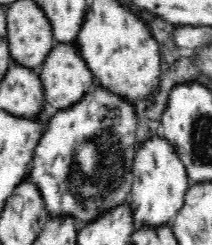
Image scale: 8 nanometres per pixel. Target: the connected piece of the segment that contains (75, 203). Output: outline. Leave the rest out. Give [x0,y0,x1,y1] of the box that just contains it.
[27,87,141,228]

